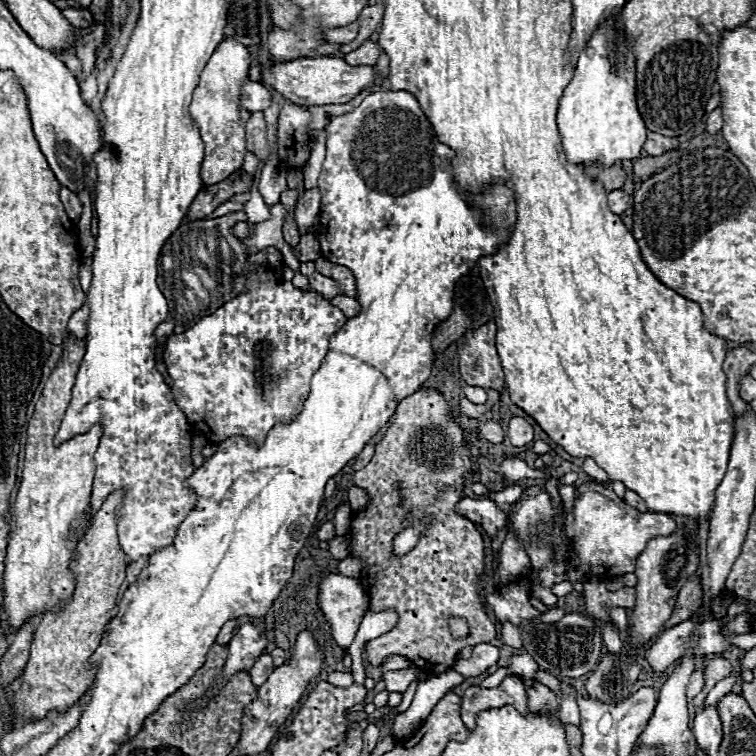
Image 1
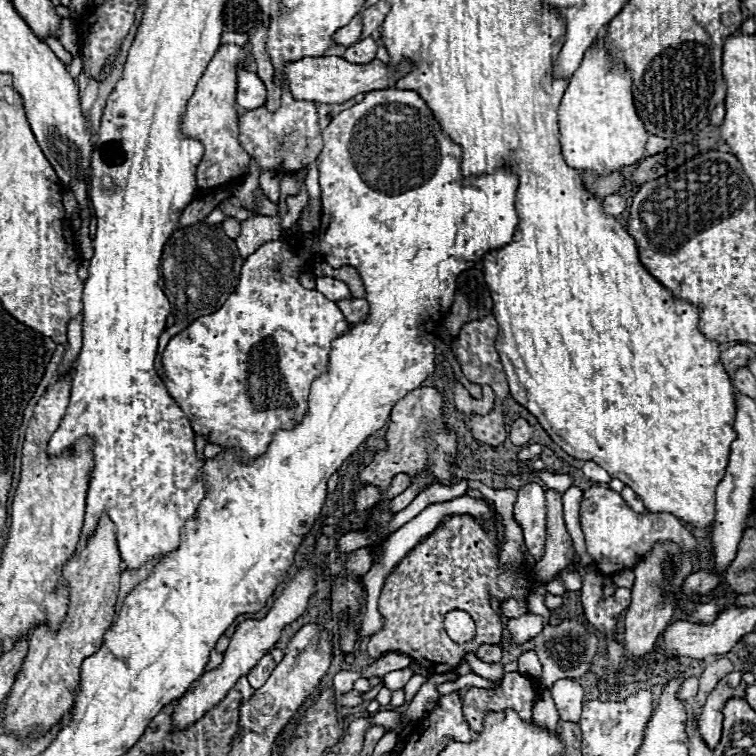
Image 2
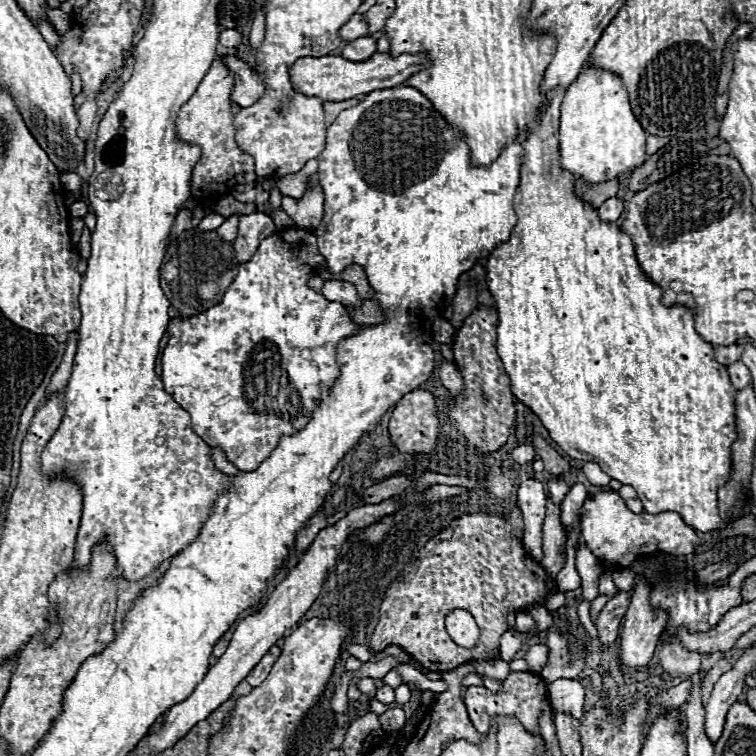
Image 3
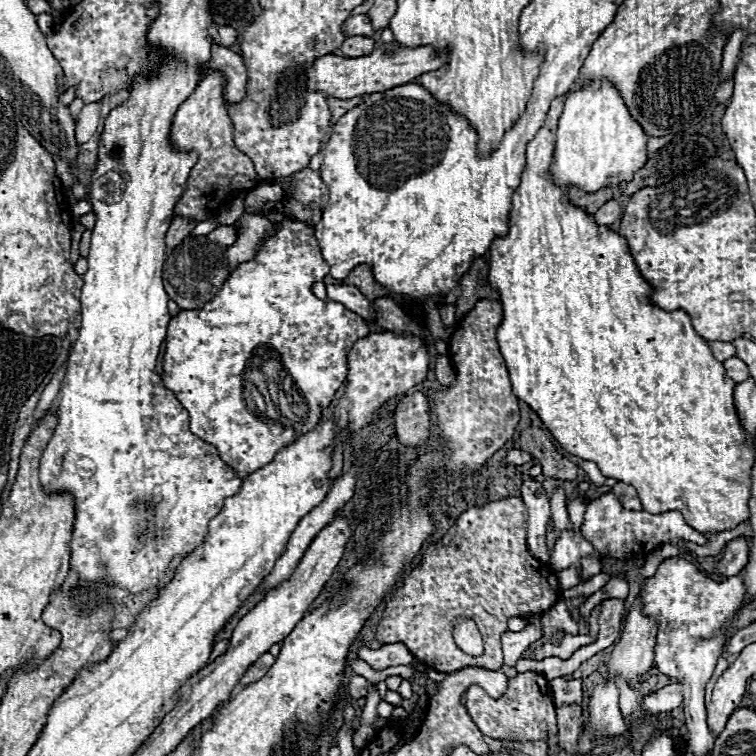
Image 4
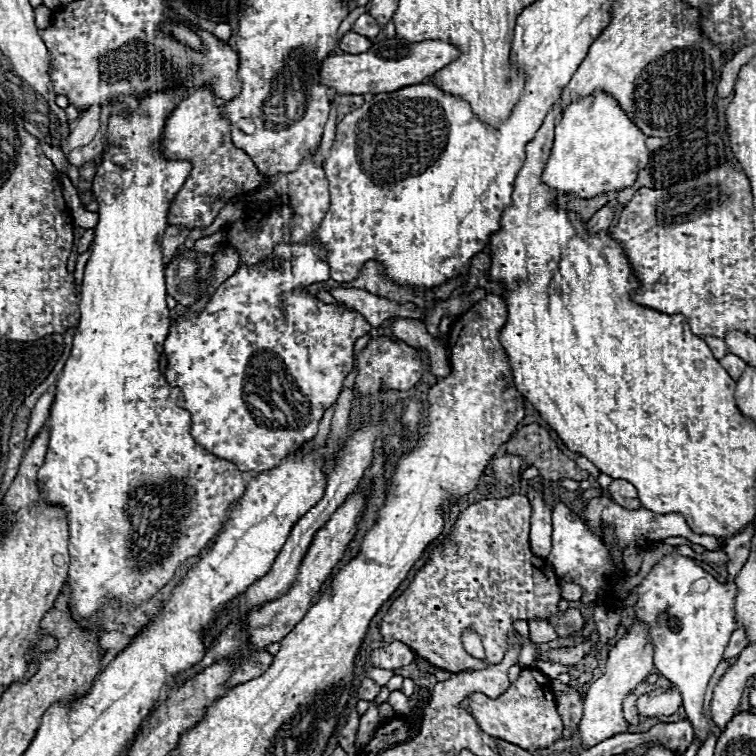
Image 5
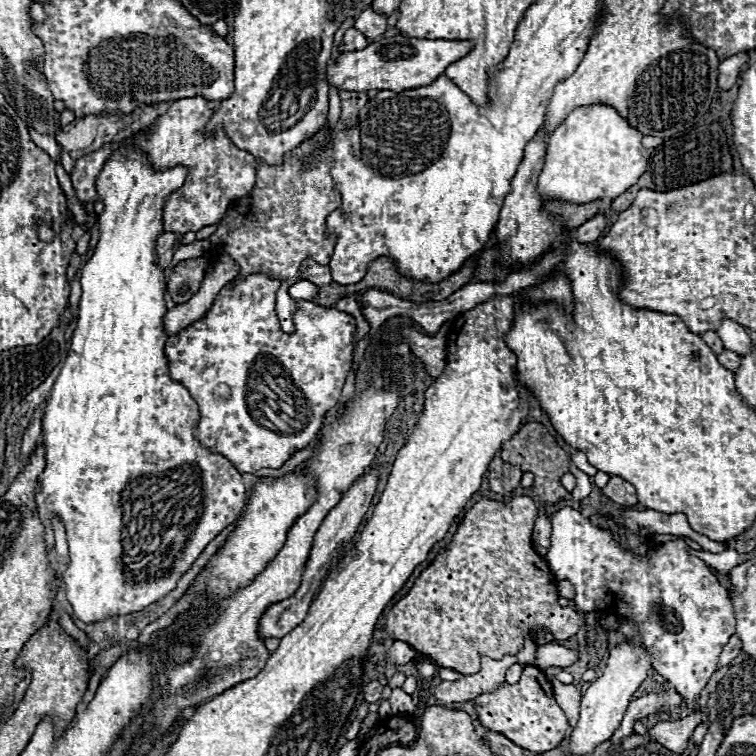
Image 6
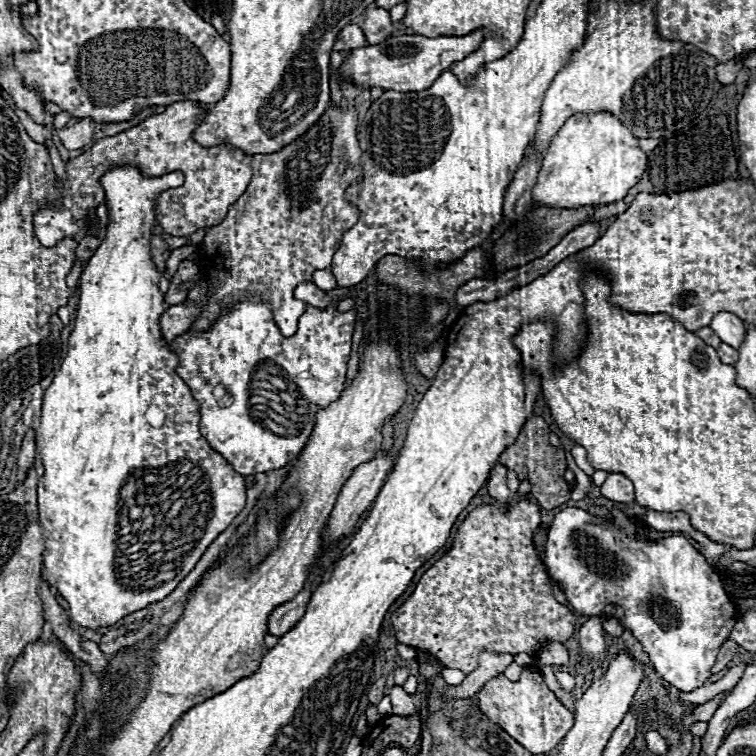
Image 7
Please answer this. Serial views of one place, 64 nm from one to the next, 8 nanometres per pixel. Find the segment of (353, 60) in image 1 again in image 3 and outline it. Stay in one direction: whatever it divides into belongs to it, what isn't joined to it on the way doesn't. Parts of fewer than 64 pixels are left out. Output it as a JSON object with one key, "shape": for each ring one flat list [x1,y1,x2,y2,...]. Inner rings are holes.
{"shape":[[364,36,346,44,342,56,352,62,362,62,362,60,368,60,374,52,376,52,376,40,372,36]]}

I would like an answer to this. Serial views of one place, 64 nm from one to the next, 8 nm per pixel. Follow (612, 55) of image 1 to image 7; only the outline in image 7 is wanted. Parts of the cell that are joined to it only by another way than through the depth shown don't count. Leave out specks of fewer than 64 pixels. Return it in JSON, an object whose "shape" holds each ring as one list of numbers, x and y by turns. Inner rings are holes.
{"shape":[[578,112,570,116,552,138,532,196,536,204,556,208,612,204,622,200,642,178,646,162,648,158,638,148,638,138,610,112]]}

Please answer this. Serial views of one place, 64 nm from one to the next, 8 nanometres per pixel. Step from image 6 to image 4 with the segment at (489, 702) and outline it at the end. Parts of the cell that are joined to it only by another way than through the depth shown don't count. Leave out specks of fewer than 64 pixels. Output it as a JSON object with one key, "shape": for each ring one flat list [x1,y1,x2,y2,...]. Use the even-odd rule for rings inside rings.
{"shape":[[520,672,508,680,508,690,500,698,490,698,482,688,470,686,466,690,466,708,474,724,484,736,498,740,518,740,536,742,544,740,546,734,556,734,556,708,550,692,550,684,542,674]]}

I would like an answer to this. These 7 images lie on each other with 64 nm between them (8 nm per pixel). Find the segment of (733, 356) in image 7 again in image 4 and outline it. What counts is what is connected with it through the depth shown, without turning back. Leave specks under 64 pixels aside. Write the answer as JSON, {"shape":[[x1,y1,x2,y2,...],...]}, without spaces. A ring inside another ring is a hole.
{"shape":[[728,358,726,362,724,362,724,368,726,368,726,372,728,372,728,376,736,382,736,384,740,384,742,380,748,380,748,366,740,360,740,358]]}

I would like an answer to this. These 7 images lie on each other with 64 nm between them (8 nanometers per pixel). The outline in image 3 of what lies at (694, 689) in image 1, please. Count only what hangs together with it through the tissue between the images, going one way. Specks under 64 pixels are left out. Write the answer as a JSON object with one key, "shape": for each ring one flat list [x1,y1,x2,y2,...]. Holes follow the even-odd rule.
{"shape":[[684,680,678,686,672,686,668,690,664,690,658,698,650,698,650,704,658,704,658,706,680,706,688,700,692,692,692,682]]}

